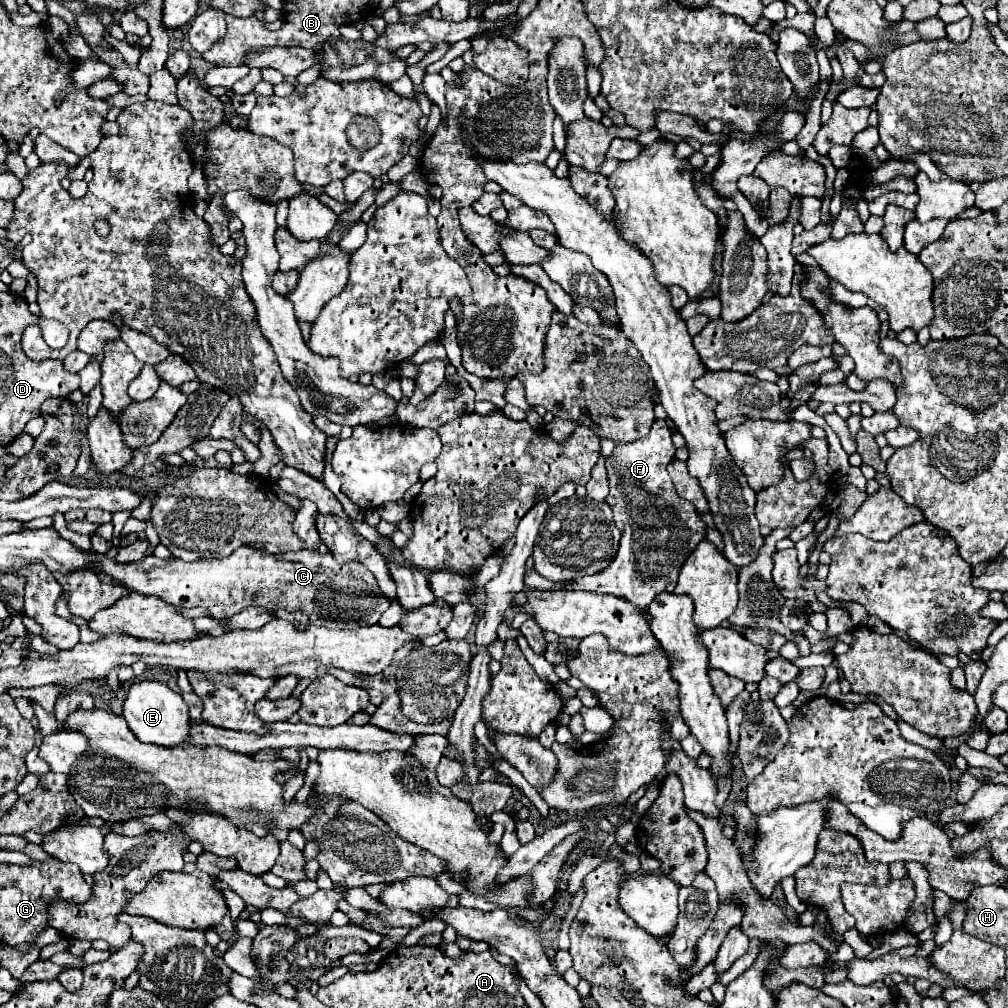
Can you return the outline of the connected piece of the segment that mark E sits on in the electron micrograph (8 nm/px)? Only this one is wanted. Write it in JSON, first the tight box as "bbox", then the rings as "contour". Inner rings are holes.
{"bbox":[122,680,190,746],"contour":[[[158,680],[134,682],[128,688],[122,716],[128,722],[128,728],[136,734],[136,738],[140,742],[176,746],[176,744],[182,744],[190,732],[190,726],[188,726],[190,716],[188,716],[186,702],[182,700],[182,696],[178,692],[170,690],[164,682],[158,682]]]}

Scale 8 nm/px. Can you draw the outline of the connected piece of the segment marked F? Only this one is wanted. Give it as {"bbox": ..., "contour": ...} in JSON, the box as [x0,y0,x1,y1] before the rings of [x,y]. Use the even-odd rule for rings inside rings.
{"bbox":[570,420,706,608],"contour":[[[654,420],[648,436],[634,442],[618,444],[606,460],[610,494],[606,502],[614,512],[614,524],[622,530],[620,550],[606,572],[598,576],[582,576],[574,580],[570,590],[588,590],[598,594],[614,594],[630,600],[638,608],[648,608],[662,594],[672,592],[678,572],[686,556],[706,538],[704,522],[694,504],[682,500],[668,476],[668,462],[674,458],[674,444],[666,420]]]}

